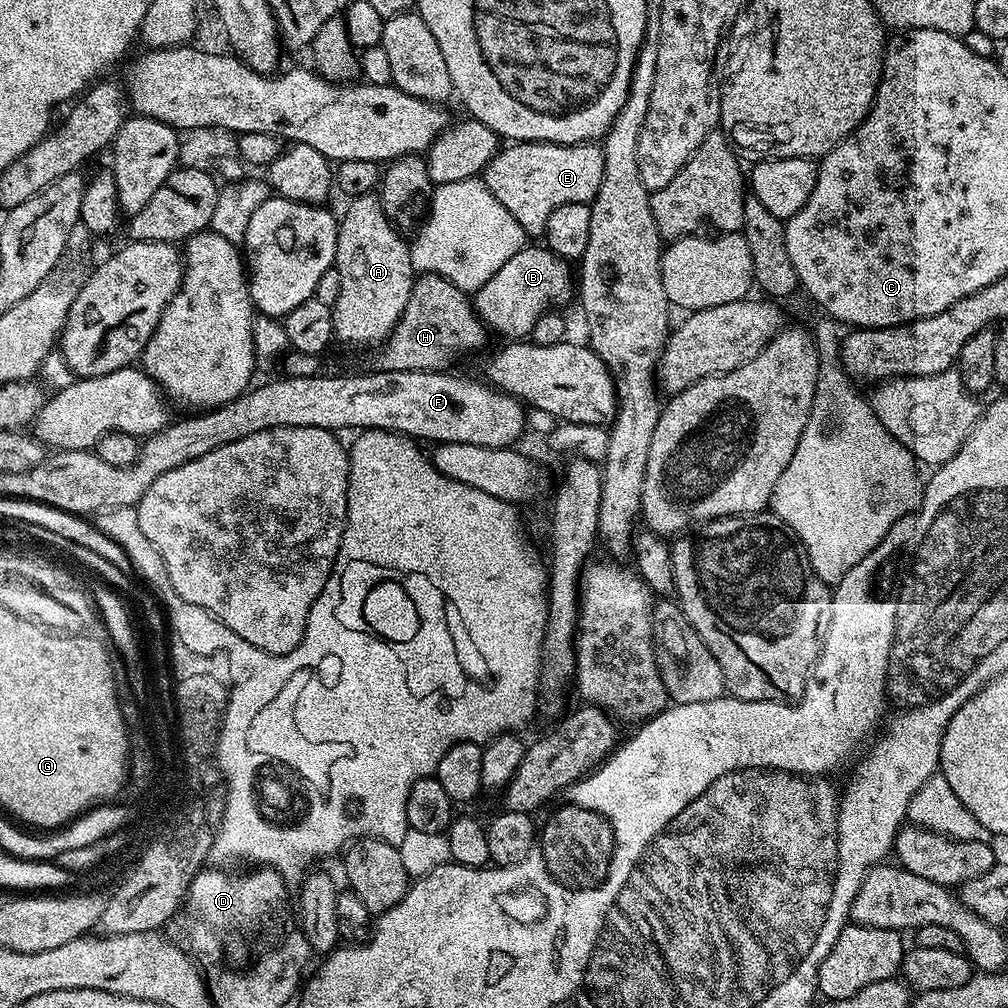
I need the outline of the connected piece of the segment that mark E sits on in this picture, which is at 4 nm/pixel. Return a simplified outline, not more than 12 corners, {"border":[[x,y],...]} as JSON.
{"border":[[512,142],[484,184],[543,237],[558,206],[591,205],[599,143]]}

